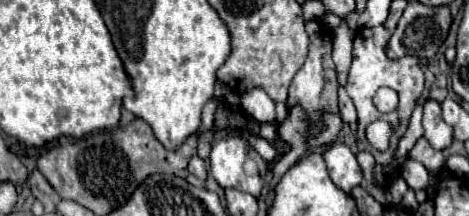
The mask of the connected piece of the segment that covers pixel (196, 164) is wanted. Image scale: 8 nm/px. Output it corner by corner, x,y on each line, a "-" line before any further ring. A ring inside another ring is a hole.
193,156
193,158
189,160
189,172
191,172
191,174
195,174
197,178
205,180
205,176
207,176
207,170
205,170
205,162
203,162
199,156

